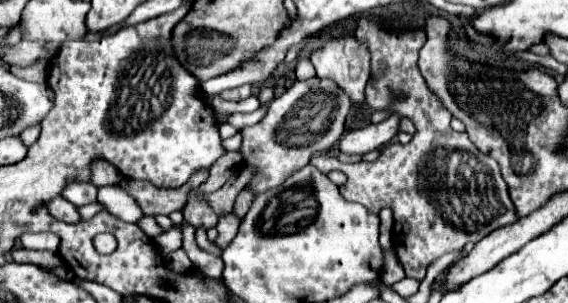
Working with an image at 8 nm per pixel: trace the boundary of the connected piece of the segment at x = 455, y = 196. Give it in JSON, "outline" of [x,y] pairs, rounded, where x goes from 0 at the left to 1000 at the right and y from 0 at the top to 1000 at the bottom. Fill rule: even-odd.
{"outline":[[[648,56],[634,63],[627,109],[630,135],[637,135],[637,149],[644,149],[655,175],[651,267],[644,281],[648,347],[655,360],[694,360],[694,373],[725,393],[732,413],[732,446],[715,479],[676,479],[673,512],[658,538],[634,531],[613,545],[572,508],[551,515],[546,541],[574,578],[586,561],[609,571],[613,591],[606,611],[599,611],[599,637],[606,657],[641,677],[651,703],[669,703],[669,690],[676,683],[690,690],[697,782],[694,828],[701,842],[701,861],[708,868],[715,914],[743,927],[761,861],[768,861],[782,835],[813,828],[820,802],[838,795],[835,769],[849,762],[849,782],[863,776],[870,756],[901,743],[915,716],[905,690],[905,670],[898,663],[894,611],[884,591],[873,531],[866,518],[856,518],[827,465],[820,432],[803,439],[792,419],[792,366],[778,347],[778,333],[771,333],[771,320],[764,320],[764,307],[757,307],[736,228],[736,168],[750,142],[750,109],[683,109]],[[697,300],[715,300],[718,327],[690,333],[687,307]],[[771,492],[806,505],[803,525],[810,538],[803,531],[803,545],[796,545],[789,531],[789,505],[775,505]]]}

